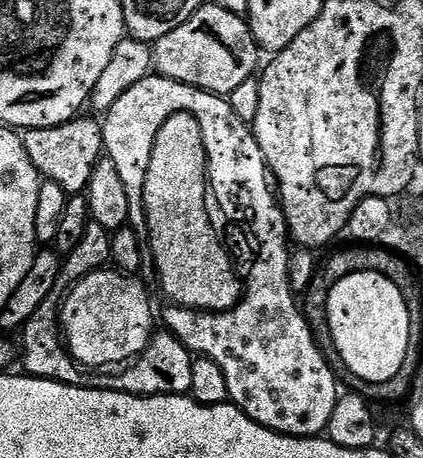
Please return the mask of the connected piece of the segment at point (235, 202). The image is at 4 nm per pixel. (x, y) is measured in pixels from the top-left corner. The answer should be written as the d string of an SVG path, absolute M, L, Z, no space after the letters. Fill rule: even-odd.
M153 73L135 83L131 89L123 93L117 103L106 112L102 122L102 146L106 156L115 163L115 169L123 185L127 188L129 227L136 231L137 237L146 238L145 209L142 203L143 187L146 183L147 168L150 166L151 151L154 149L155 135L173 114L189 112L199 123L200 132L205 134L209 151L215 161L215 189L219 201L223 203L225 211L251 223L255 235L261 241L261 261L253 269L253 277L244 282L243 294L235 308L223 313L211 313L199 309L188 309L186 305L166 304L166 309L160 310L159 317L165 320L164 328L174 333L194 355L209 357L223 371L223 379L227 379L229 401L236 405L263 427L273 429L276 433L283 433L286 437L317 437L329 428L331 411L335 411L335 403L339 396L339 382L333 372L327 367L319 347L312 337L312 331L305 322L302 306L293 302L294 291L290 287L290 256L291 245L286 227L285 213L280 202L271 203L275 197L271 188L268 166L263 159L262 149L259 147L252 131L252 126L234 113L228 98L216 93L203 92L202 89L191 87L189 84L179 83L177 80L167 79L160 74Z

